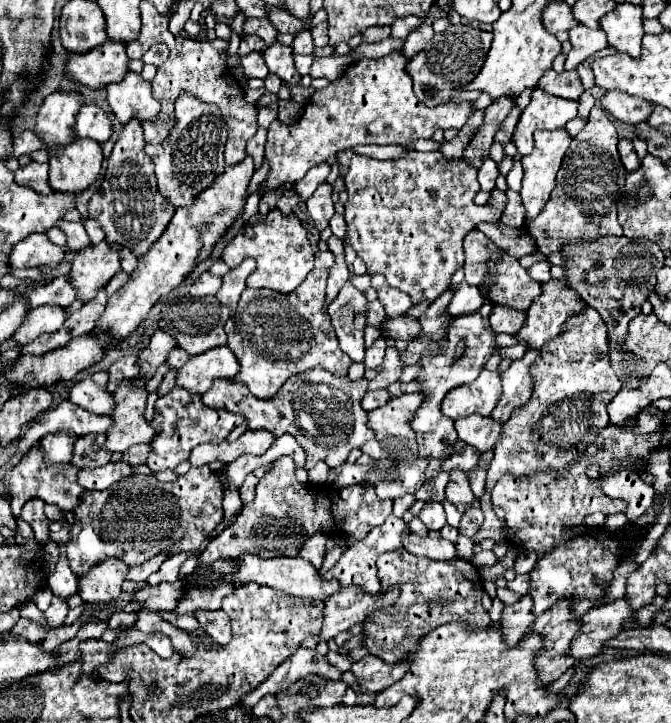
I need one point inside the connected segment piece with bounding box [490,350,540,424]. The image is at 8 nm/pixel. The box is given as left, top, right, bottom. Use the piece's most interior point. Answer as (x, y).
(516, 383)

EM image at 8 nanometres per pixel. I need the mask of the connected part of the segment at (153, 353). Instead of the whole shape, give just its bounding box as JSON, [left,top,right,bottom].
[136,330,176,380]

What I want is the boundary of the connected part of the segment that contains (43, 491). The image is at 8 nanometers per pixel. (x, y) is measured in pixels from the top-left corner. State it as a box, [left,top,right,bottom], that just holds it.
[4,450,84,516]

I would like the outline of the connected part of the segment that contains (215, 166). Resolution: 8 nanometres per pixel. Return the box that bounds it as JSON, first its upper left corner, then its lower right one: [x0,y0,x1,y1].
[146,94,228,206]

